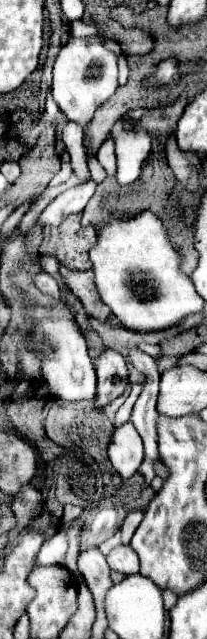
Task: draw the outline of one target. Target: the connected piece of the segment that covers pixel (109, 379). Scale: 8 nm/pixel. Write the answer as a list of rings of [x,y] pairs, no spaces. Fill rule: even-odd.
[[[104,350],[96,362],[96,378],[98,378],[98,390],[96,390],[96,406],[106,406],[122,392],[128,384],[128,364],[124,356],[116,350]]]

